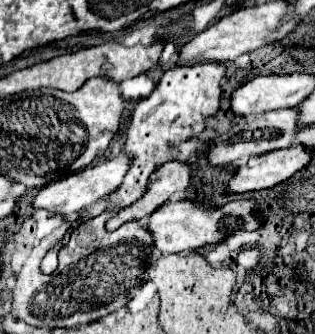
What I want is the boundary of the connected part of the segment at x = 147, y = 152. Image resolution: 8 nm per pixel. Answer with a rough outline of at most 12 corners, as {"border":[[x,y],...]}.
{"border":[[221,63],[163,73],[125,129],[123,183],[83,207],[41,273],[81,223],[145,193],[171,149],[205,129],[221,101]]}

